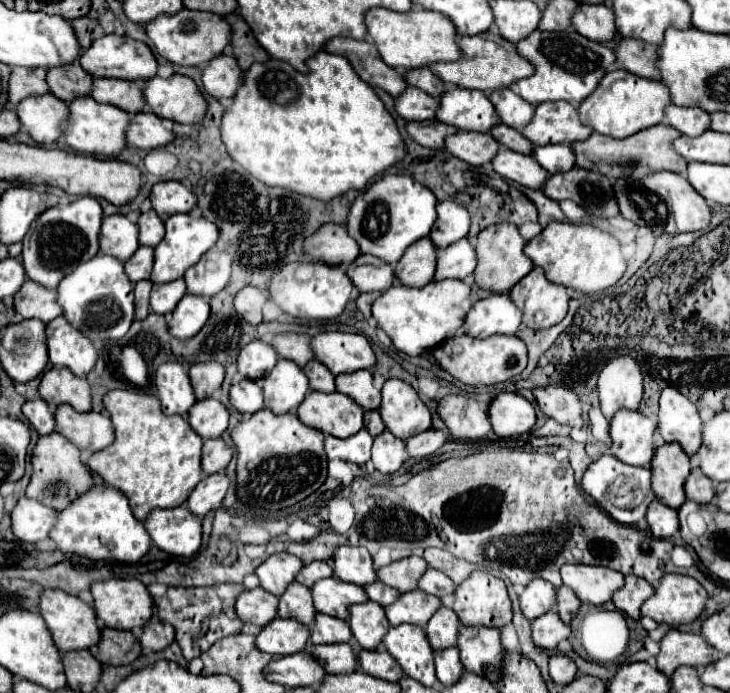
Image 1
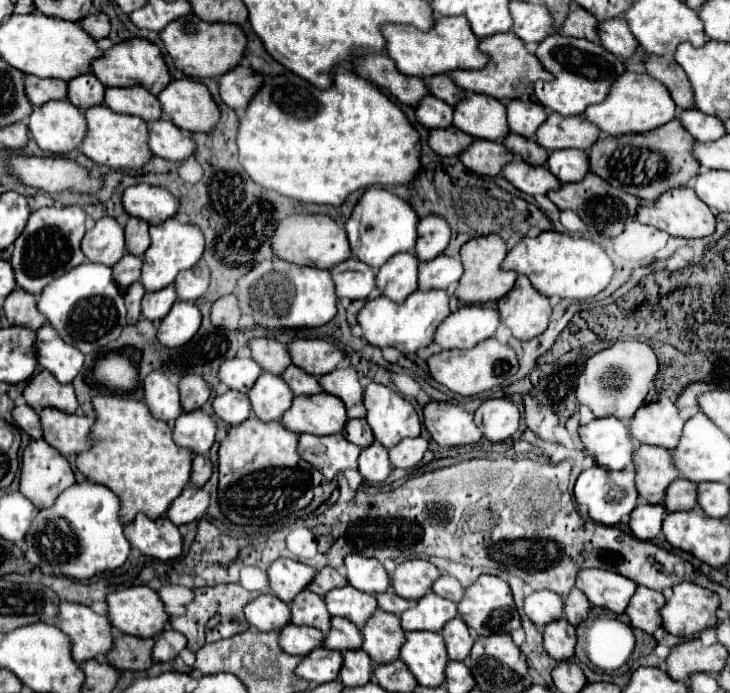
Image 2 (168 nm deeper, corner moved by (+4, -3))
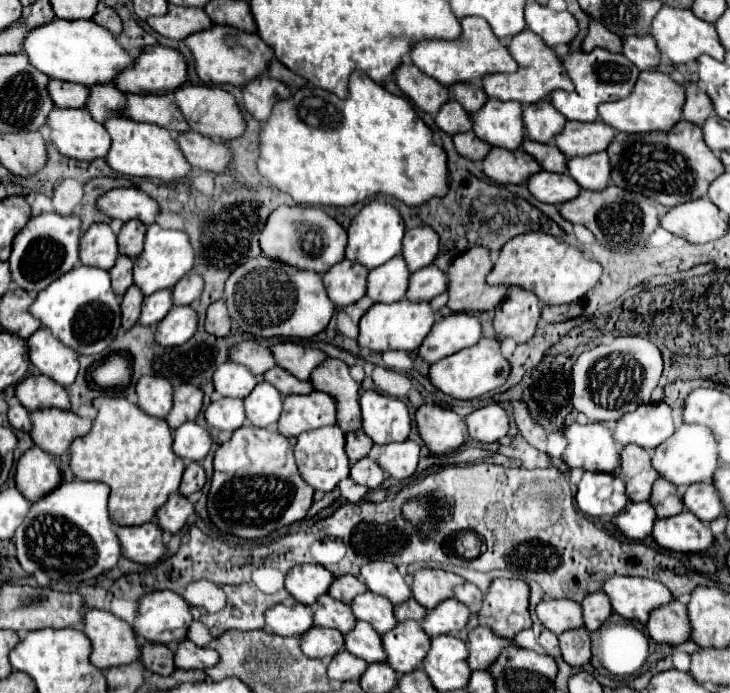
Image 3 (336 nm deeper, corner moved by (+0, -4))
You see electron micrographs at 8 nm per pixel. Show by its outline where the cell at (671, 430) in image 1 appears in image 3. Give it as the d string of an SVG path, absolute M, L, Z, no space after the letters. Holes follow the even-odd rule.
M665 402L641 404L635 412L621 416L613 426L613 438L619 446L639 444L641 448L655 448L675 432L671 408Z

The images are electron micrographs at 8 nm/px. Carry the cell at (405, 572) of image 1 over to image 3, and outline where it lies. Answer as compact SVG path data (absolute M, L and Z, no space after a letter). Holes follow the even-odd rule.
M419 570L413 574L413 598L427 610L453 596L453 588L467 580L445 570Z

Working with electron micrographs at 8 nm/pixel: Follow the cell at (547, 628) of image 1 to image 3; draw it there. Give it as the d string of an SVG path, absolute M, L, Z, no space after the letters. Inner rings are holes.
M585 628L567 630L559 636L563 660L575 668L583 668L591 660L591 638Z

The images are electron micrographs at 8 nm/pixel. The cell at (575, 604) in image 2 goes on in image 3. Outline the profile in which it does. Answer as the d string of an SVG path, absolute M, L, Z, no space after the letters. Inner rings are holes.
M595 592L589 594L583 602L583 618L585 618L585 628L587 630L597 630L603 622L609 620L609 616L613 614L609 596L605 596L605 592Z

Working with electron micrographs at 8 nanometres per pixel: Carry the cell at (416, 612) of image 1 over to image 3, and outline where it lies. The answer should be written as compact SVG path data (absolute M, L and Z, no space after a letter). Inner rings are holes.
M449 598L449 600L443 600L437 608L429 610L421 626L429 636L451 634L455 630L457 632L463 630L469 622L469 616L471 616L471 610L465 604L461 604L455 598Z

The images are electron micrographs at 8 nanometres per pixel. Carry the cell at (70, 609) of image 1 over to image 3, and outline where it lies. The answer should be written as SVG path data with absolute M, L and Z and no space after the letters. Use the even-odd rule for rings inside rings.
M87 610L83 616L83 632L93 644L91 662L101 670L135 662L141 656L133 626L111 612Z

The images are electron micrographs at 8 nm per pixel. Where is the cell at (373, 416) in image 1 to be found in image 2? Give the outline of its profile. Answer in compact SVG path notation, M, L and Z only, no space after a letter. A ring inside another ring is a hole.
M349 419L349 423L345 425L345 431L343 431L343 435L349 439L349 441L353 441L353 443L357 443L359 447L369 447L371 443L373 443L373 431L371 431L371 427L367 425L367 421L365 419Z

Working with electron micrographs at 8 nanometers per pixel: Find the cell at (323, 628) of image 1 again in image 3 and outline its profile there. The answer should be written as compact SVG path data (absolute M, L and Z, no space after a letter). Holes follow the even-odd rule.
M359 620L355 630L345 634L345 648L365 662L385 662L385 648L381 636L373 630L369 622Z

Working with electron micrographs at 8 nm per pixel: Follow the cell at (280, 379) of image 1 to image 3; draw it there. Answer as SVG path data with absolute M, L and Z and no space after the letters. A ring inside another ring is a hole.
M259 382L253 392L243 398L243 404L249 424L257 428L267 428L271 424L277 424L283 406L283 396L269 382Z

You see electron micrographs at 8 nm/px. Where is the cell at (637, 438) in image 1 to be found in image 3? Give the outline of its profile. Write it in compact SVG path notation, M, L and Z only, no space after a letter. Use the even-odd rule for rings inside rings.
M599 422L585 424L585 426L571 424L563 428L563 434L569 444L561 454L561 458L569 468L583 468L589 472L607 472L607 474L619 472L619 446L613 444L613 436L609 428L605 428Z

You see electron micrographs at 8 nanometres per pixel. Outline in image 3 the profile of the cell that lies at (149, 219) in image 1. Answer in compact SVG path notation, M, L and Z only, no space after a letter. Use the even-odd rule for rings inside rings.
M129 220L123 224L121 232L117 234L119 254L125 254L129 258L137 258L143 252L143 240L145 240L145 224L139 220Z

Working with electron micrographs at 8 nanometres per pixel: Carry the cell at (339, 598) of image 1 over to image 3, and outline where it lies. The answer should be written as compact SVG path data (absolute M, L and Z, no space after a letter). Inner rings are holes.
M365 592L351 602L351 608L357 620L369 622L379 634L393 630L397 624L397 618L393 614L393 604L385 596Z

